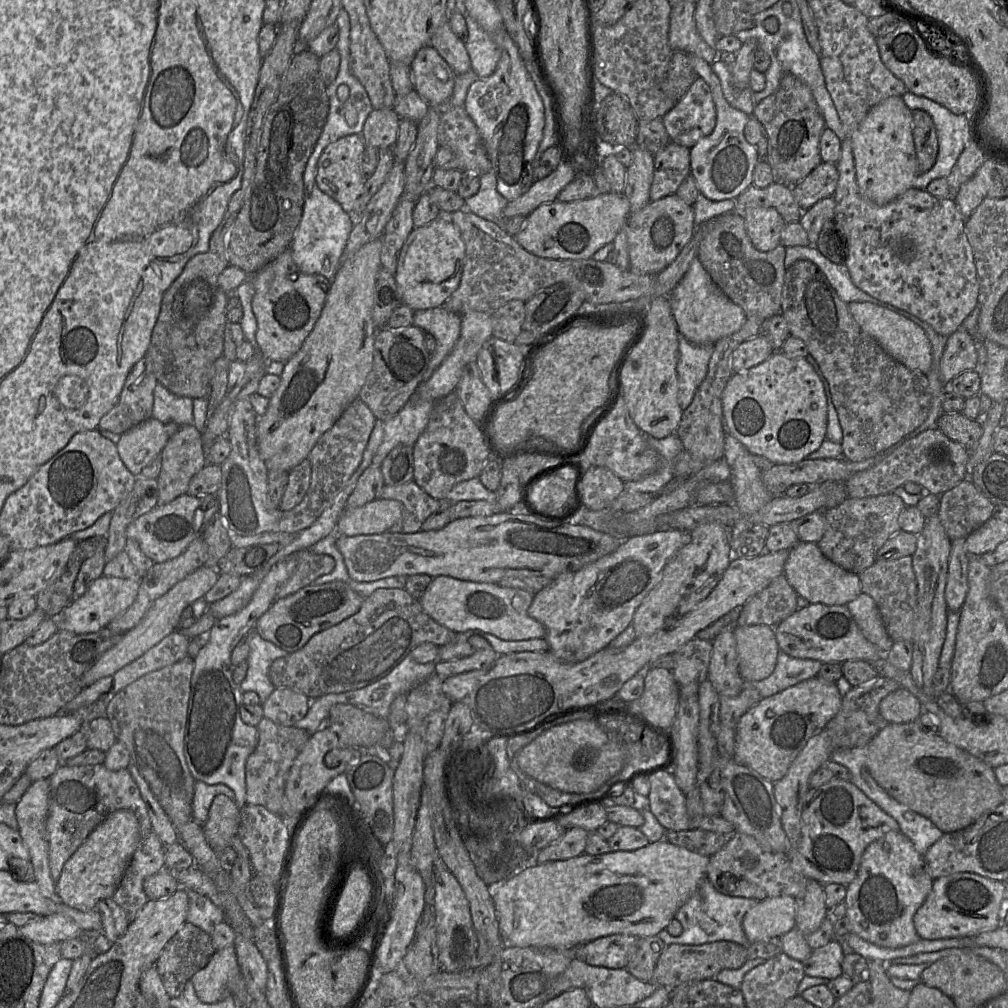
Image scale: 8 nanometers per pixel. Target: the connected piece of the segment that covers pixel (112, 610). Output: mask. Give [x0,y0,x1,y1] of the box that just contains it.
[50,576,140,634]

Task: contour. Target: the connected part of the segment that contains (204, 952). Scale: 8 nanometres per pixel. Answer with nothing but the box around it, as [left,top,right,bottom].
[155,921,214,998]

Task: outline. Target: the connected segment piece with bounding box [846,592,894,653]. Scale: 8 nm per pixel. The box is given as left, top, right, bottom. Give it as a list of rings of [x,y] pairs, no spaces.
[[[862,592],[846,606],[865,638],[888,653],[894,641],[887,633],[874,599]]]

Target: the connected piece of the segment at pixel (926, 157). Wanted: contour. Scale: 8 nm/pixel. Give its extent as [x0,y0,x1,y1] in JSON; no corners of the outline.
[913,110,938,172]

